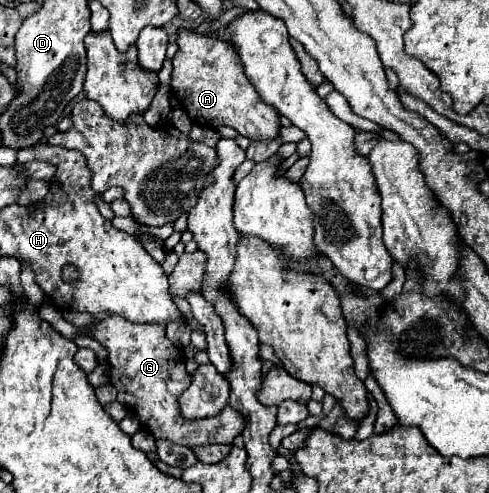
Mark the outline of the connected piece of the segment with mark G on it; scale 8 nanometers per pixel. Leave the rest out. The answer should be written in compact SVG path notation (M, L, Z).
M120 315L106 319L94 319L90 325L90 337L108 349L110 383L118 389L118 401L130 407L144 429L156 439L168 439L178 445L198 447L208 443L232 445L234 437L244 431L244 417L226 405L216 417L188 421L180 415L178 397L190 385L192 375L186 371L186 359L168 337L162 323L132 323Z

